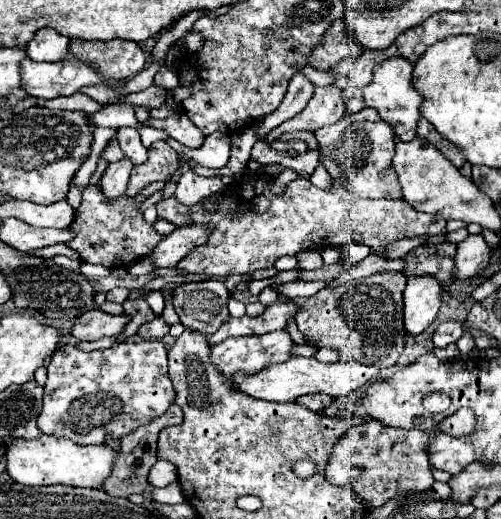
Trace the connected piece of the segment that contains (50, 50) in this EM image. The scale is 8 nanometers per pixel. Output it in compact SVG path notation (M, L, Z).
M51 28L37 30L33 40L27 44L27 56L35 62L59 62L65 58L69 38L61 36Z

